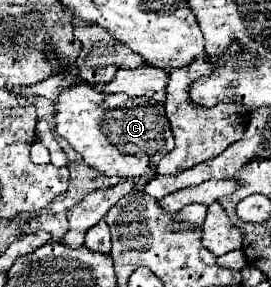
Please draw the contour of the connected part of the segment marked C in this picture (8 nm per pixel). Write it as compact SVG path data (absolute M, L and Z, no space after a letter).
M78 81L78 85L62 89L56 97L54 117L56 133L64 137L90 167L108 177L156 177L158 161L174 149L164 105L146 97L104 95Z

